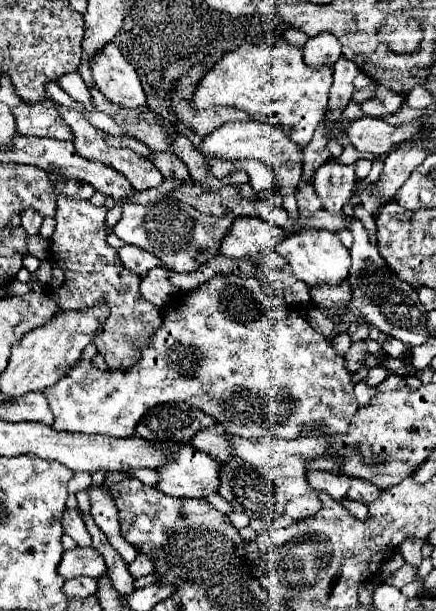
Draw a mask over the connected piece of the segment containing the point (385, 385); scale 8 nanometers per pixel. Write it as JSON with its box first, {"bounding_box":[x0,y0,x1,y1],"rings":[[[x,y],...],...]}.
{"bounding_box":[376,374,406,392],"rings":[[[388,374],[387,378],[376,389],[378,392],[385,392],[387,390],[399,390],[405,385],[406,382],[400,376]]]}

